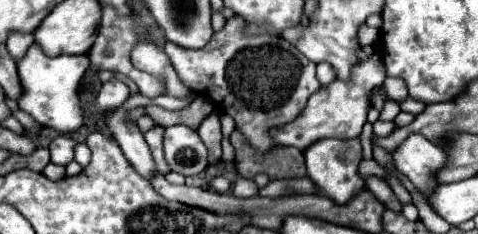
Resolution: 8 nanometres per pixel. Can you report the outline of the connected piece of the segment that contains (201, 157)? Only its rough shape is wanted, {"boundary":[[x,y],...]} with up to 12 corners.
{"boundary":[[186,125],[166,127],[164,157],[170,171],[198,175],[208,149]]}

